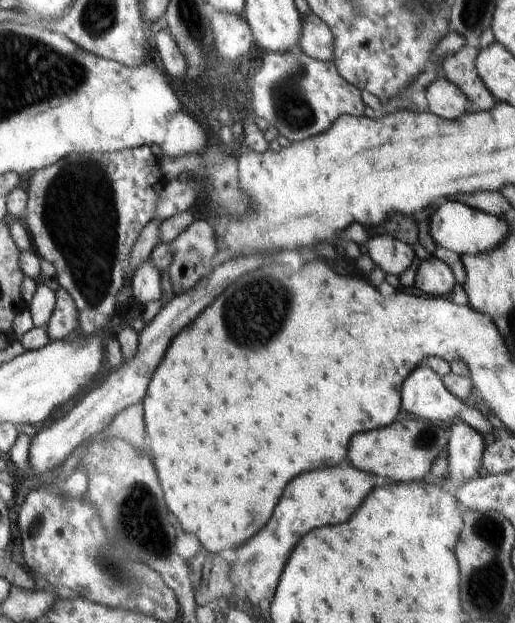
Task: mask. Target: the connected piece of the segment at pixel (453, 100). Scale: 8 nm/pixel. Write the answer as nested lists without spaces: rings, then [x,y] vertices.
[[[445,77],[429,83],[425,95],[429,111],[439,117],[445,117],[449,121],[455,121],[463,113],[473,111],[467,97]]]

